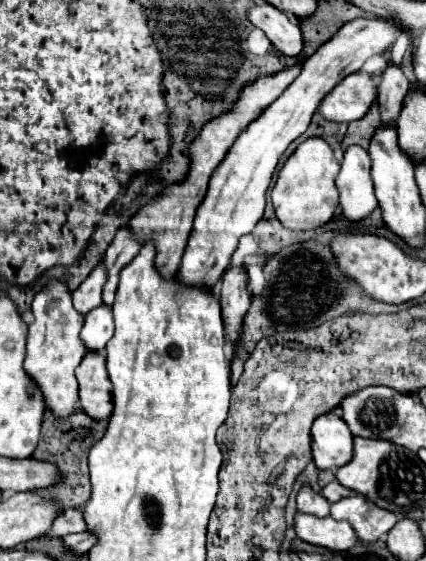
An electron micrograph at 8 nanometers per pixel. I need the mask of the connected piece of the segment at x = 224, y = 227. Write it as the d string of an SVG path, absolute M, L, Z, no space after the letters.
M378 17L354 19L346 23L342 31L338 31L334 39L330 39L330 43L324 43L304 63L294 83L264 111L264 115L254 119L246 133L236 139L218 171L214 171L214 179L210 179L210 191L206 193L202 207L198 207L194 229L190 233L178 271L178 281L182 285L210 289L222 279L224 271L230 267L230 259L238 247L238 239L252 233L252 229L264 215L266 189L286 147L308 129L312 115L318 111L318 105L330 93L330 89L334 89L346 75L358 71L366 63L366 59L378 55L380 51L386 51L386 47L390 47L398 39L398 35L402 35L398 27Z

